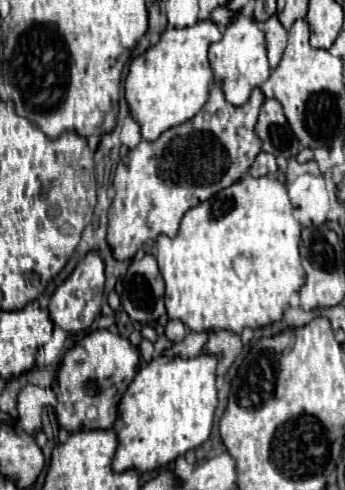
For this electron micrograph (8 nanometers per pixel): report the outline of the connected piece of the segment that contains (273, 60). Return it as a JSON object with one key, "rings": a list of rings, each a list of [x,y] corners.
{"rings":[[[270,17],[268,21],[260,23],[260,29],[264,31],[266,37],[266,53],[268,53],[268,61],[270,61],[270,69],[274,69],[284,53],[286,47],[286,31],[280,25],[280,21],[274,17]]]}

